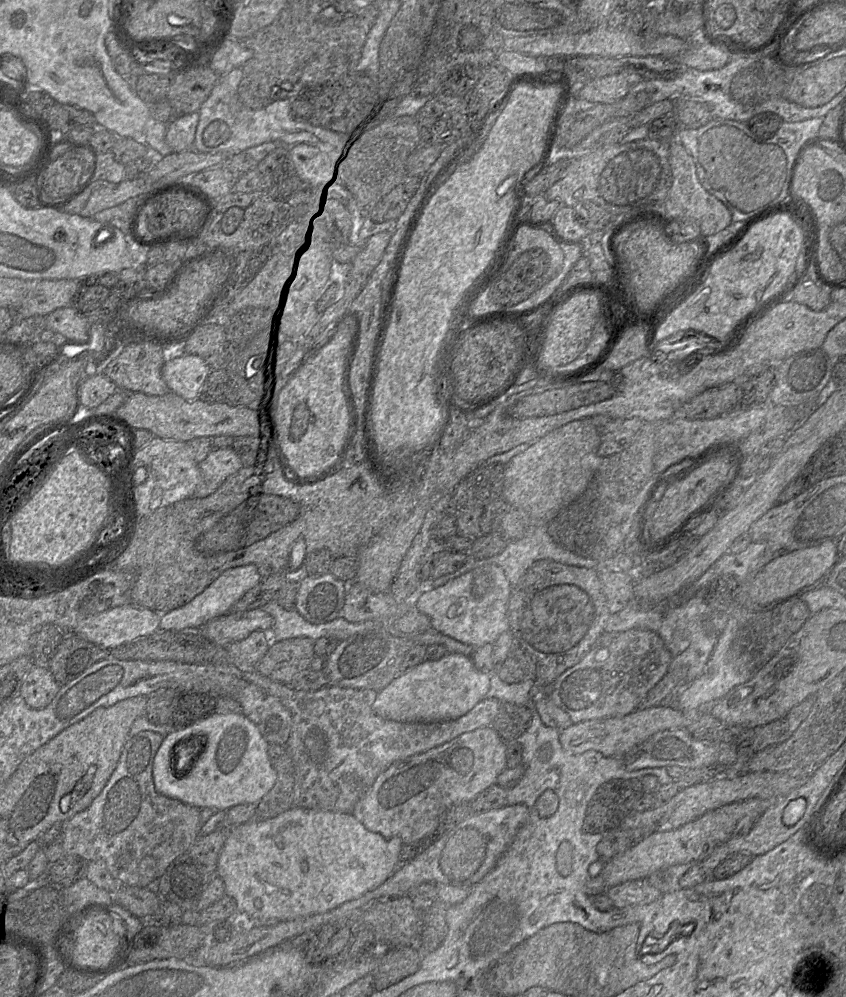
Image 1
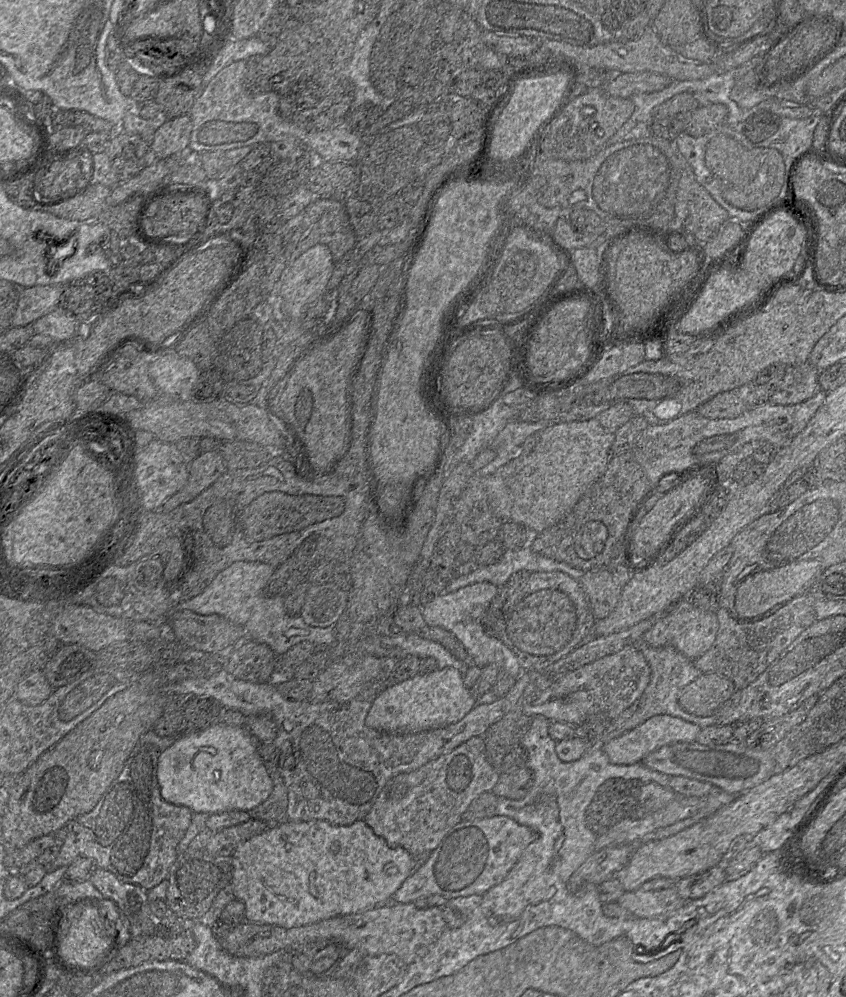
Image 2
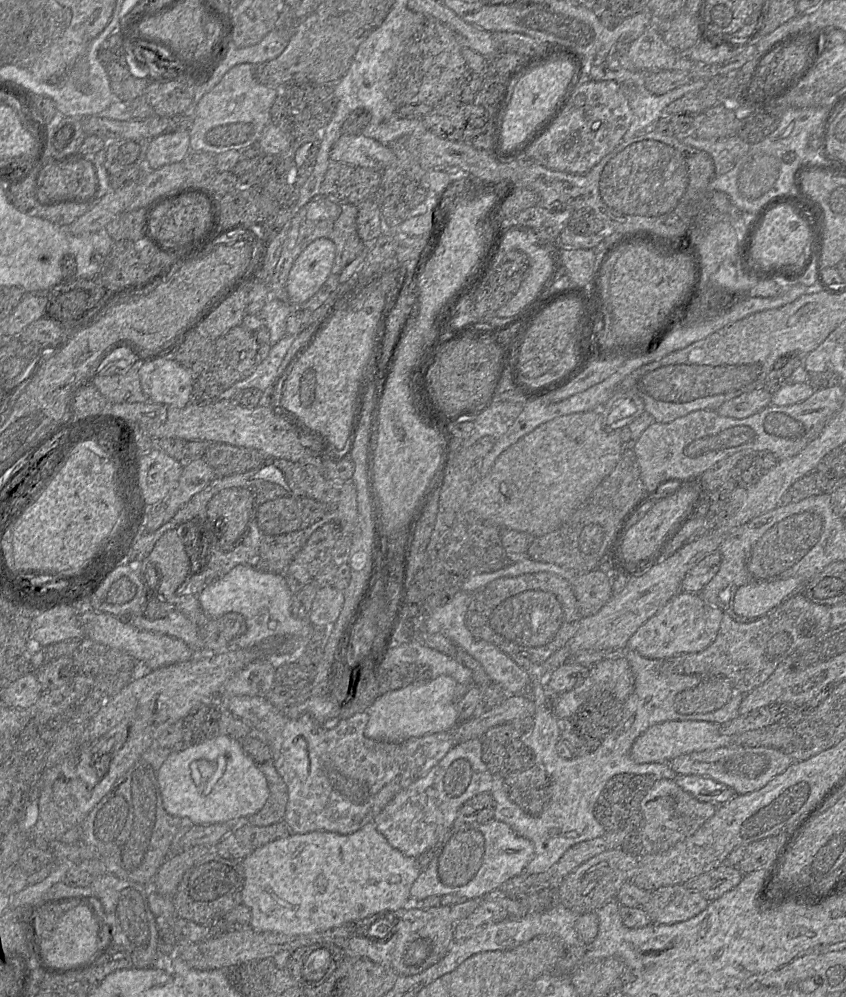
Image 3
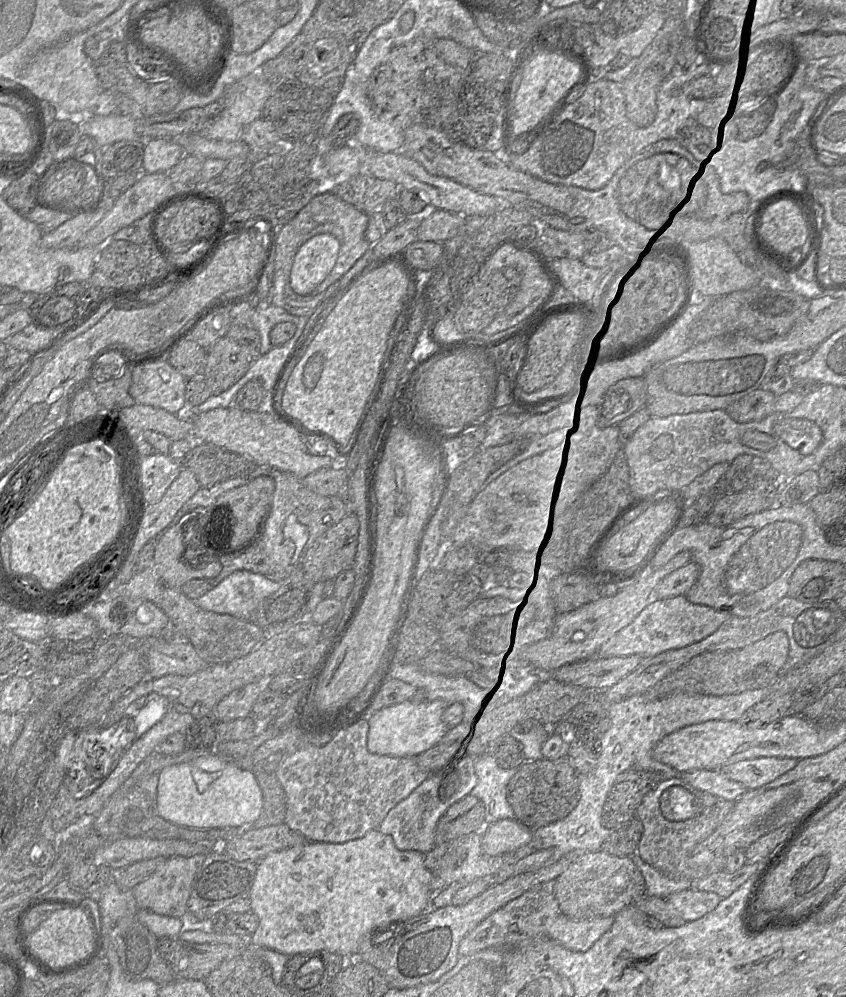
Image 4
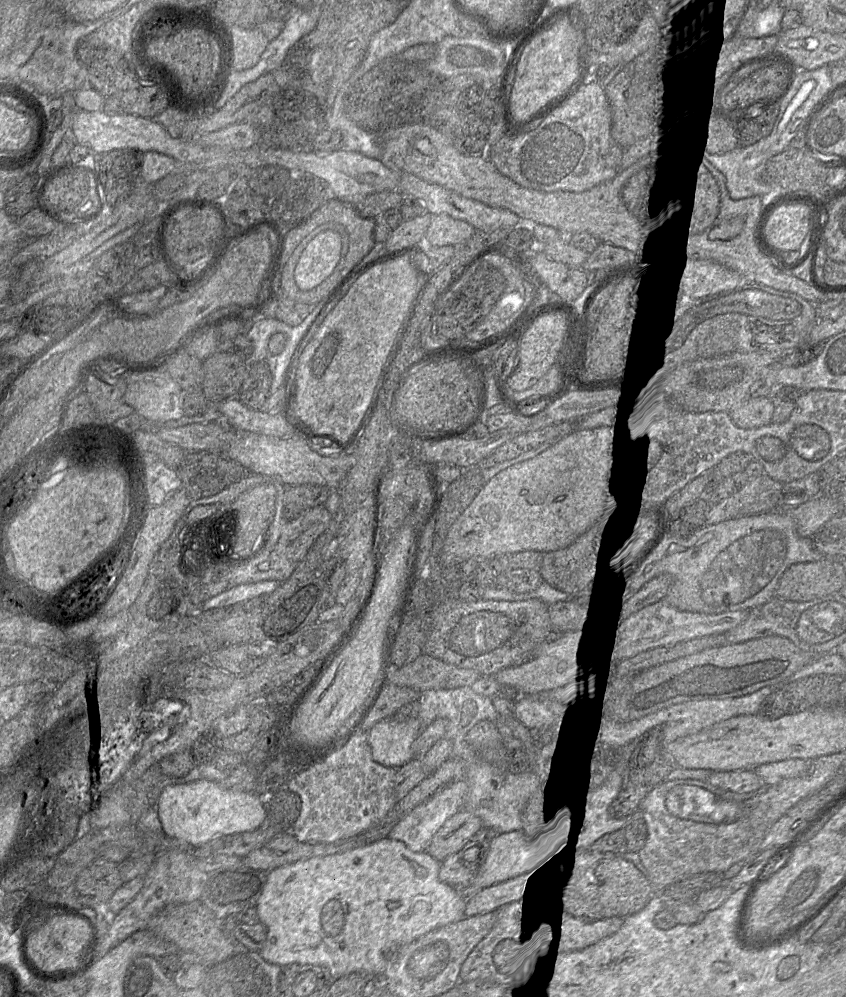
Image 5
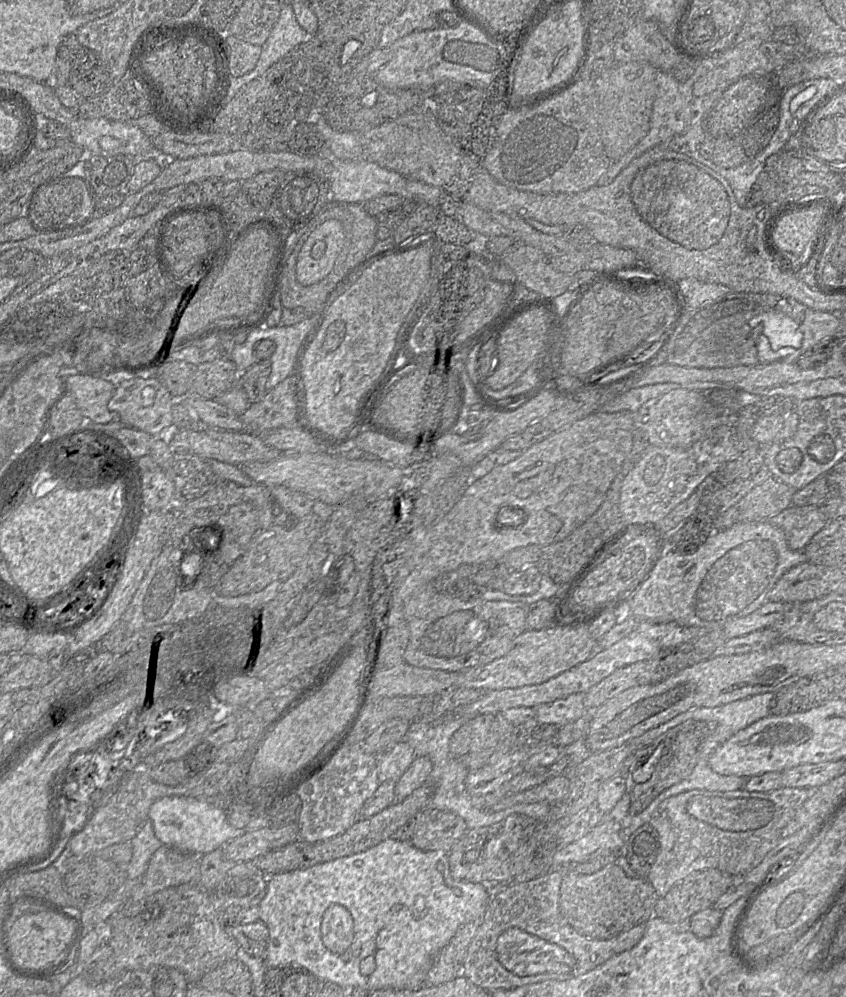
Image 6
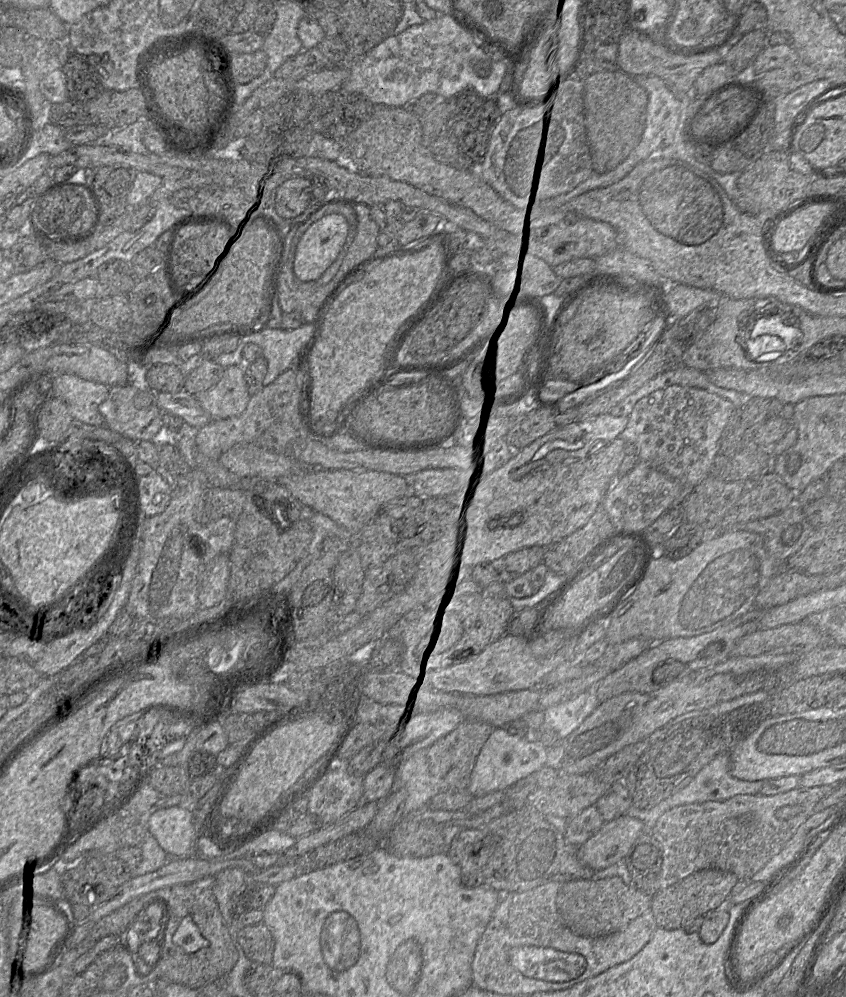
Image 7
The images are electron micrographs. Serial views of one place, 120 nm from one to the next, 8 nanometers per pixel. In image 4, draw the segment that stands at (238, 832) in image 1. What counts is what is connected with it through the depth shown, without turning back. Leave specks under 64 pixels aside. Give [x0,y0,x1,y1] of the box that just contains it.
[249,828,433,960]

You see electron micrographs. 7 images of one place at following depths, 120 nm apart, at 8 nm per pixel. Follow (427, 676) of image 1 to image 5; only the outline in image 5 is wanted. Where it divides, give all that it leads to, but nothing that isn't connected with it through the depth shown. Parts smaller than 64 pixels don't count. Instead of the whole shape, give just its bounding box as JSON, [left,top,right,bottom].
[367,716,422,768]

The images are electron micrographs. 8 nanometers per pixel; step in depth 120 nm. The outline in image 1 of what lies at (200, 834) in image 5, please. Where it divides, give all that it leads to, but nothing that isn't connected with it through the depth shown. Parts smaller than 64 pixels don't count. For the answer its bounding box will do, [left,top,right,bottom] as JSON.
[154,713,277,811]

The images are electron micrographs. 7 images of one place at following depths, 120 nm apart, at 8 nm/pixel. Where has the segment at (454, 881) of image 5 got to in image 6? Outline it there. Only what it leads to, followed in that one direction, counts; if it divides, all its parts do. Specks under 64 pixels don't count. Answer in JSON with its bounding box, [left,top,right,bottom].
[448,814,559,886]

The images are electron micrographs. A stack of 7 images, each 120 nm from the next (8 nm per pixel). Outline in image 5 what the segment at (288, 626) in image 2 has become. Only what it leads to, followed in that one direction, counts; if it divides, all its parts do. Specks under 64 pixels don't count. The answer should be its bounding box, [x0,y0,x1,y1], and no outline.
[200,581,281,610]

